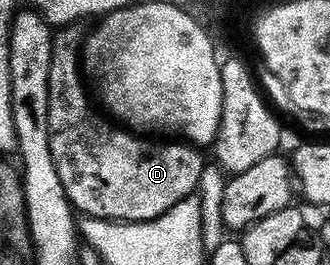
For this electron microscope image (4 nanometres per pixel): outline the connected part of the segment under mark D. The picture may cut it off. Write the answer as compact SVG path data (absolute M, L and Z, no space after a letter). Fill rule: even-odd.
M65 25L54 34L53 52L51 53L51 73L47 73L47 129L49 130L49 148L51 149L51 157L55 161L55 169L59 173L59 181L65 190L65 196L69 199L69 205L73 208L74 212L81 214L82 211L82 216L91 219L114 219L117 223L138 223L139 221L147 221L148 219L159 217L163 213L167 213L167 209L171 209L171 205L190 198L190 196L198 190L201 182L201 174L207 162L206 156L201 156L200 153L197 152L200 150L188 141L165 141L169 143L156 143L156 141L153 140L156 138L142 137L140 134L134 133L132 130L110 121L100 110L97 112L96 109L93 108L93 103L89 100L89 95L85 92L84 85L81 84L83 75L81 60L79 58L79 48L83 42L83 31L80 31L79 28L80 26L77 25Z

